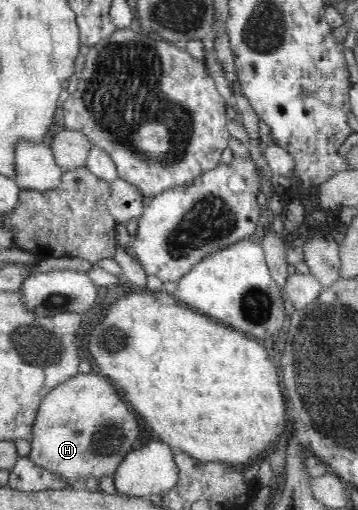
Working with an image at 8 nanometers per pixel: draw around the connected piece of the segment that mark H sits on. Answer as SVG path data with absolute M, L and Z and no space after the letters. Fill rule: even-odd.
M91 371L90 373L77 372L67 381L53 388L43 400L37 411L36 420L33 424L33 439L30 459L43 465L45 469L51 469L68 477L70 481L77 481L86 474L96 478L109 476L113 469L120 464L121 459L132 451L133 442L139 435L139 423L133 409L116 382L101 373Z

